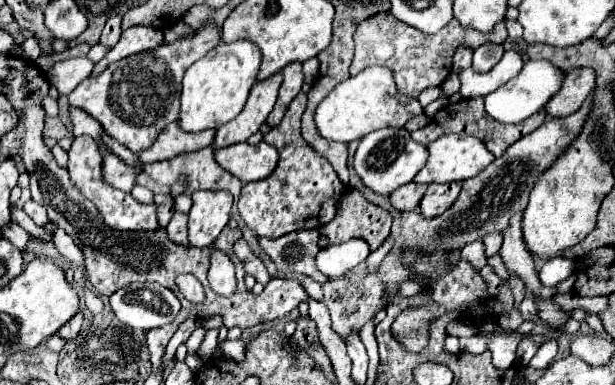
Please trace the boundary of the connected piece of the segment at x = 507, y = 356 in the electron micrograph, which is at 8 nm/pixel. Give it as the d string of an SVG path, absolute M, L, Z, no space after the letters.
M494 329L490 335L492 337L488 341L488 349L492 351L492 365L496 369L510 369L516 363L516 349L520 337L514 337L512 333L502 329Z

